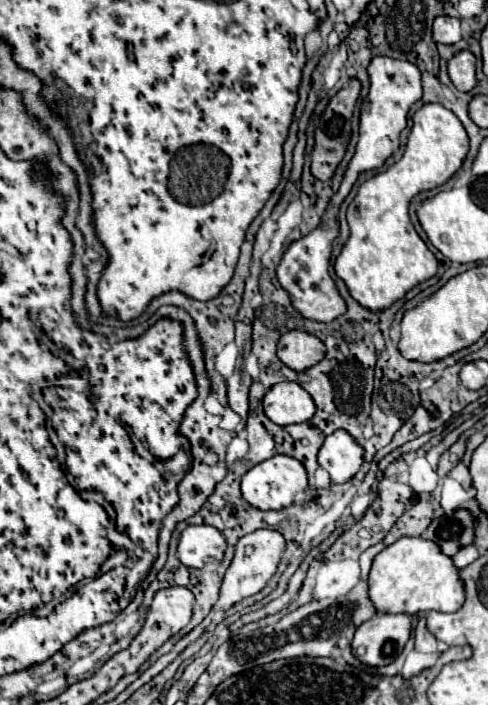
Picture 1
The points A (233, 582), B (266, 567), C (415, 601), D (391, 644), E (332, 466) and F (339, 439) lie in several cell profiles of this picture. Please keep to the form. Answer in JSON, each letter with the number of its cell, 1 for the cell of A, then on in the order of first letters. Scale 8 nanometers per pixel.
{"A":1,"B":1,"C":2,"D":3,"E":4,"F":4}

